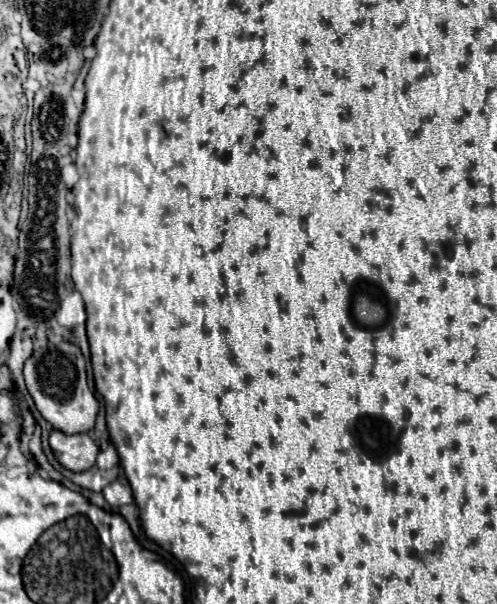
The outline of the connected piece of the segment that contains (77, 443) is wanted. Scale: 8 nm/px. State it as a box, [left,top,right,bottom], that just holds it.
[50,431,98,471]

